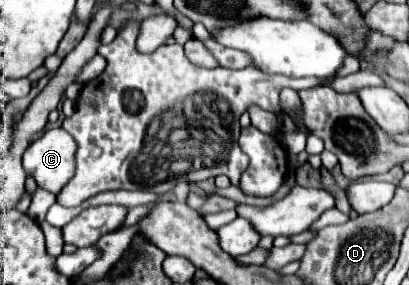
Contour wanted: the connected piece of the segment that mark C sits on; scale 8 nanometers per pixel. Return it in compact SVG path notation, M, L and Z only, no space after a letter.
M65 129L45 131L23 153L23 169L37 185L53 195L73 177L75 141Z

